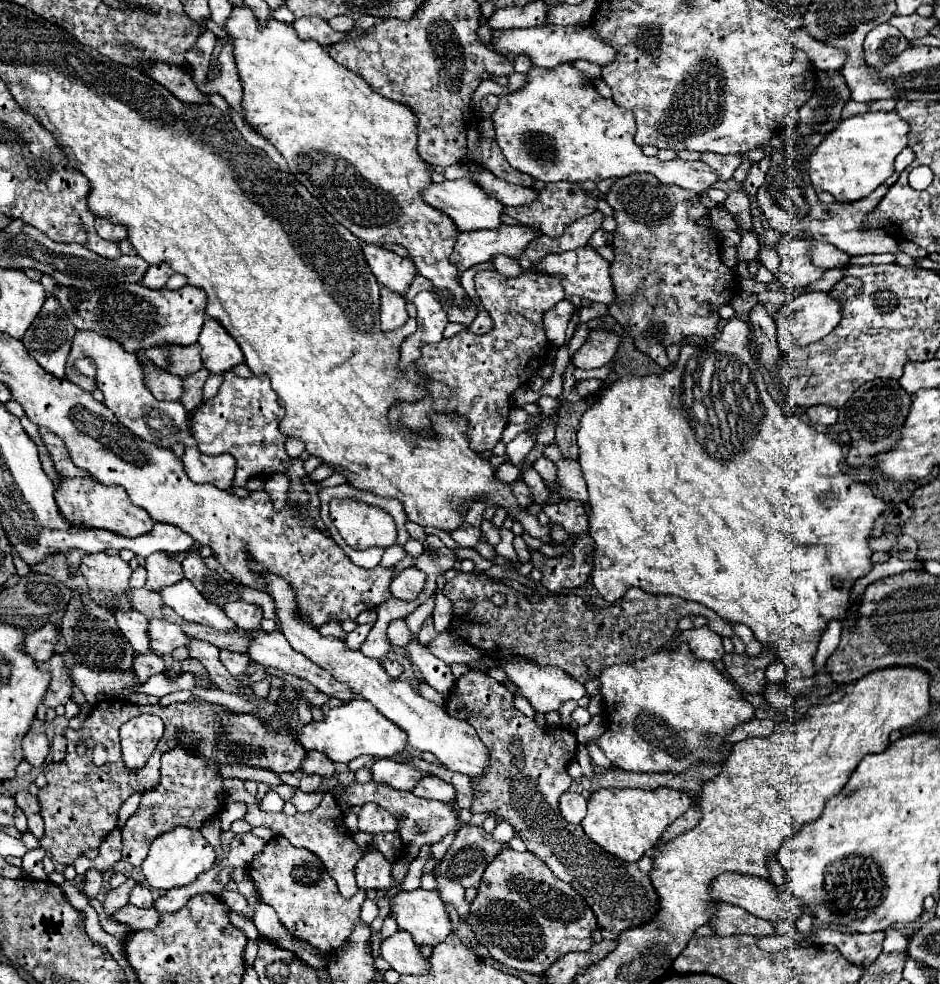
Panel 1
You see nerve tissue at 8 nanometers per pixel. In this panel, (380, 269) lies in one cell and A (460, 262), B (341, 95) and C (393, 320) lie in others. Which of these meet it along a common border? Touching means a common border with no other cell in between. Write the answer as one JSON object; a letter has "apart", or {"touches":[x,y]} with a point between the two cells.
{"A":"apart","B":{"touches":[373,243]},"C":{"touches":[392,290]}}

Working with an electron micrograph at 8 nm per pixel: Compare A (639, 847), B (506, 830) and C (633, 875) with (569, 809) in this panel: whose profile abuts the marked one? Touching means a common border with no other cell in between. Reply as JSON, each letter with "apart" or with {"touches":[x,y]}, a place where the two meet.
{"A":{"touches":[585,814]},"B":"apart","C":{"touches":[560,811]}}

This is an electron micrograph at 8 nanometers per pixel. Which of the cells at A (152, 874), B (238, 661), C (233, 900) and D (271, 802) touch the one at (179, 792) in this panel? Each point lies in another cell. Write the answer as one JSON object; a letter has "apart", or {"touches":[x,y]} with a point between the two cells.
{"A":{"touches":[165,832]},"B":"apart","C":"apart","D":"apart"}

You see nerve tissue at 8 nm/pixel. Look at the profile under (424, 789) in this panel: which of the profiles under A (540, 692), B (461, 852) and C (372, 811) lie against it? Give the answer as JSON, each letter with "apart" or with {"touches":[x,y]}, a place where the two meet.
{"A":"apart","B":"apart","C":"apart"}

